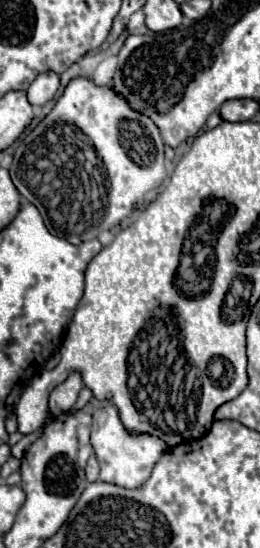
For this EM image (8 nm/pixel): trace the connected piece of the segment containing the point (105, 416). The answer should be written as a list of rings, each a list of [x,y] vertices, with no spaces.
[[[106,405],[102,409],[96,409],[92,415],[92,447],[96,453],[96,459],[100,463],[100,479],[108,483],[116,483],[120,487],[136,489],[140,487],[154,467],[154,463],[160,459],[160,455],[168,449],[164,441],[150,435],[130,435],[124,425],[120,423],[118,411],[114,405]]]

